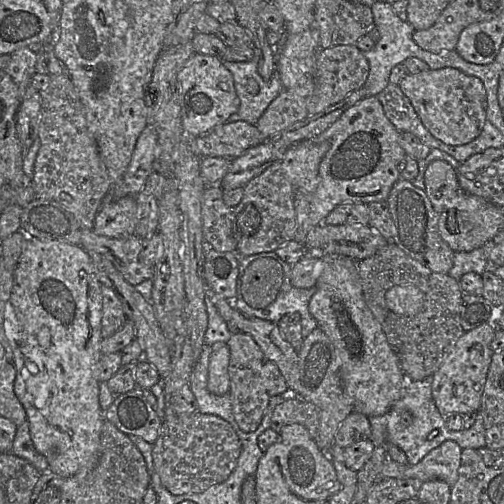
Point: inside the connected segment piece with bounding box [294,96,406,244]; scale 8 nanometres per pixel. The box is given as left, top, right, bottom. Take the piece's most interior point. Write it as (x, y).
(362, 165)

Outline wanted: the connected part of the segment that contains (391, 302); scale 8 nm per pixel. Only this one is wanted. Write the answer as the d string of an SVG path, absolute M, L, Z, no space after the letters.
M413 284L395 285L385 293L385 302L395 314L412 317L421 311L424 294Z

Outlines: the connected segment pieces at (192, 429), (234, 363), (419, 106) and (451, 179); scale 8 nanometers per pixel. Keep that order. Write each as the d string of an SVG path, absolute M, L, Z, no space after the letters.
M196 412L163 417L153 446L153 463L162 485L173 495L205 492L223 482L234 470L242 450L239 437L224 419Z
M233 334L226 344L230 351L228 374L233 414L238 427L246 433L251 433L259 427L270 398L284 395L286 399L289 388L278 367L265 357L250 335Z
M451 67L428 69L416 74L408 73L399 87L426 129L441 142L452 146L465 145L482 132L487 121L487 94L477 77Z
M434 160L425 171L425 192L434 210L440 214L447 202L460 190L457 171L444 160Z

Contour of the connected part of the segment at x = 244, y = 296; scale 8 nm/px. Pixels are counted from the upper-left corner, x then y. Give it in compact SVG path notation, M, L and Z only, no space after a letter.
M263 252L239 258L236 297L233 306L244 316L278 323L287 314L298 313L301 321L301 335L305 339L317 327L309 312L309 302L317 288L295 288L291 283L292 265L280 259L276 253Z

